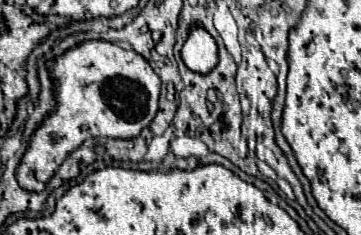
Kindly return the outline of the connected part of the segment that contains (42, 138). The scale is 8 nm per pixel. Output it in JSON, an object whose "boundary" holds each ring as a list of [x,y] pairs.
{"boundary":[[[88,40],[68,52],[64,52],[58,60],[48,64],[50,76],[56,82],[56,112],[46,116],[44,124],[36,130],[36,134],[30,140],[28,152],[22,160],[22,164],[16,170],[18,184],[28,192],[42,192],[46,188],[46,182],[54,176],[58,166],[64,162],[64,158],[82,146],[82,142],[90,136],[96,138],[136,138],[156,116],[158,112],[158,96],[160,96],[160,78],[154,74],[150,64],[136,54],[134,50],[124,50],[118,44],[104,42],[104,40]]]}

